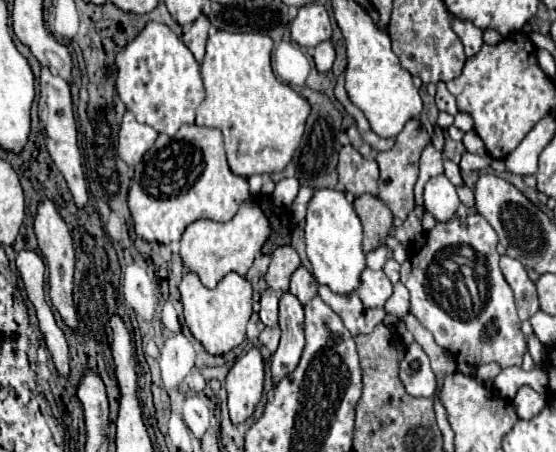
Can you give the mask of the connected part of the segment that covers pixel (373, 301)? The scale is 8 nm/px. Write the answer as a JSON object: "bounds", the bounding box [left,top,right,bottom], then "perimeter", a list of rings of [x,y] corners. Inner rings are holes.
{"bounds":[356,268,392,308],"perimeter":[[[366,268],[362,272],[362,284],[356,292],[366,308],[384,308],[392,292],[392,282],[386,278],[382,270]]]}

